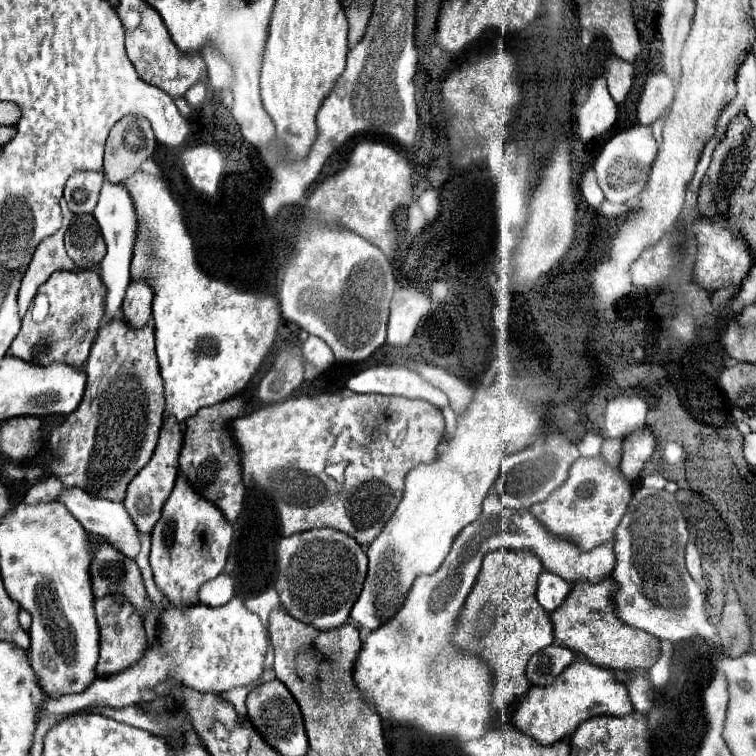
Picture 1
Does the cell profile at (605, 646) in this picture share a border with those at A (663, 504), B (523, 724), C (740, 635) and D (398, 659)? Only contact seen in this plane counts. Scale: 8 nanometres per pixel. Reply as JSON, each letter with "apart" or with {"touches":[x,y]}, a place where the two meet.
{"A":{"touches":[622,620]},"B":{"touches":[594,664]},"C":"apart","D":{"touches":[591,582]}}

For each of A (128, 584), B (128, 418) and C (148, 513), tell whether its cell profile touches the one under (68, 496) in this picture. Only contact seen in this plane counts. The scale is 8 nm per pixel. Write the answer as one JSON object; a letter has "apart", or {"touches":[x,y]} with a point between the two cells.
{"A":{"touches":[118,551]},"B":{"touches":[93,495]},"C":{"touches":[131,517]}}

